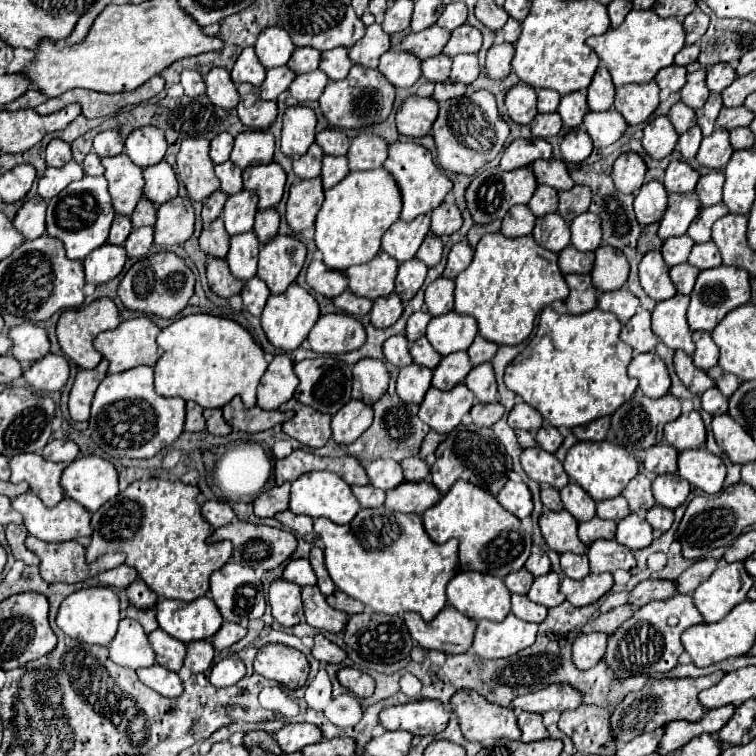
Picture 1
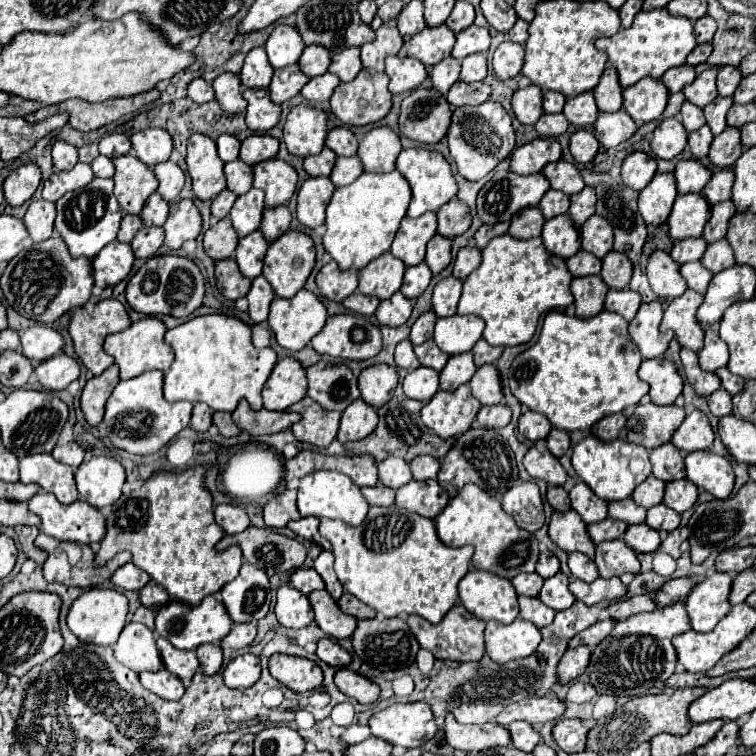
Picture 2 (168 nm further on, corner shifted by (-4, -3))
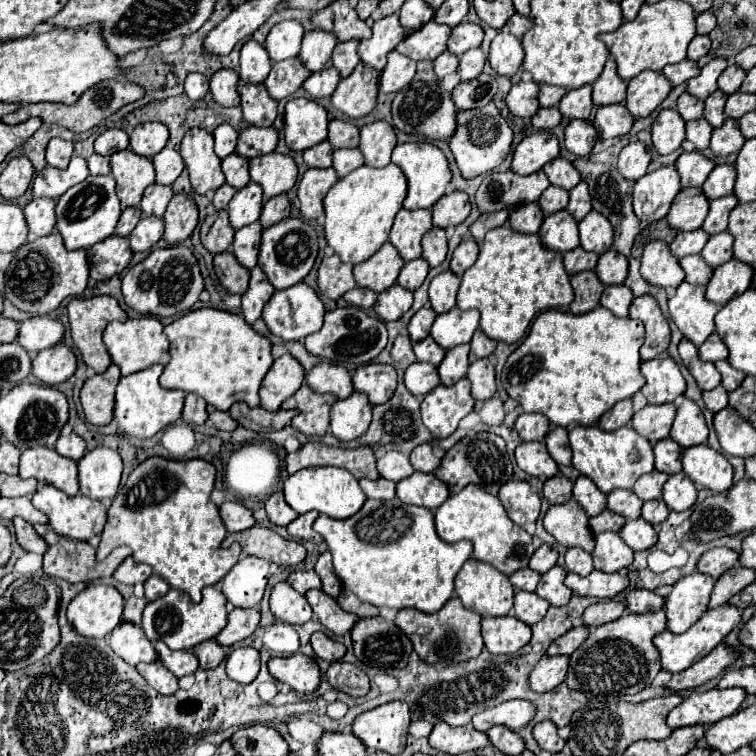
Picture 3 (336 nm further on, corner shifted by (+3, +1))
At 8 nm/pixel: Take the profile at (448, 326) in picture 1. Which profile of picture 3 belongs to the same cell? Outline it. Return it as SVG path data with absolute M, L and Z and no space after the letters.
M453 308L447 314L439 314L435 318L431 336L443 350L451 350L453 346L469 342L477 328L479 328L479 312L477 310L463 312L459 308Z

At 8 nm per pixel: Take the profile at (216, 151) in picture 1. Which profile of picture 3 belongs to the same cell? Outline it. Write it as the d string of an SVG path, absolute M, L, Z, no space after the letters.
M221 124L215 128L213 136L215 136L215 154L219 158L225 158L235 152L235 144L237 144L237 136L239 136L235 132L235 128L231 128L229 124Z

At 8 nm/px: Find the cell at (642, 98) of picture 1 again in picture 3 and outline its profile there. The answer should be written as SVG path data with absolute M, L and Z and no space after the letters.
M643 70L629 82L625 106L633 118L649 116L669 94L669 80L655 70Z

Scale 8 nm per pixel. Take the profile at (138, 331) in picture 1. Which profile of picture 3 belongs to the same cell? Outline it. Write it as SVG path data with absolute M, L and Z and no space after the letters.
M141 316L127 322L111 322L103 332L103 342L113 358L113 362L121 368L121 376L135 374L153 364L169 362L169 342L163 334L163 324L153 316Z

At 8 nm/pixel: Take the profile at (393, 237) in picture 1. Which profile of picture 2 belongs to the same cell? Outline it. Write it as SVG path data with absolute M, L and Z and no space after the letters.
M426 212L418 218L404 218L390 252L400 258L406 266L416 266L424 262L424 252L428 240L436 234L436 214Z

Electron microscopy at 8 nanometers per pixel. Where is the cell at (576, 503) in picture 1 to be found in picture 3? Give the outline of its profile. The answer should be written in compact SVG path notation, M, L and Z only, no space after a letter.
M579 476L573 484L573 500L587 512L587 516L597 516L607 508L607 496L595 488L587 476Z

